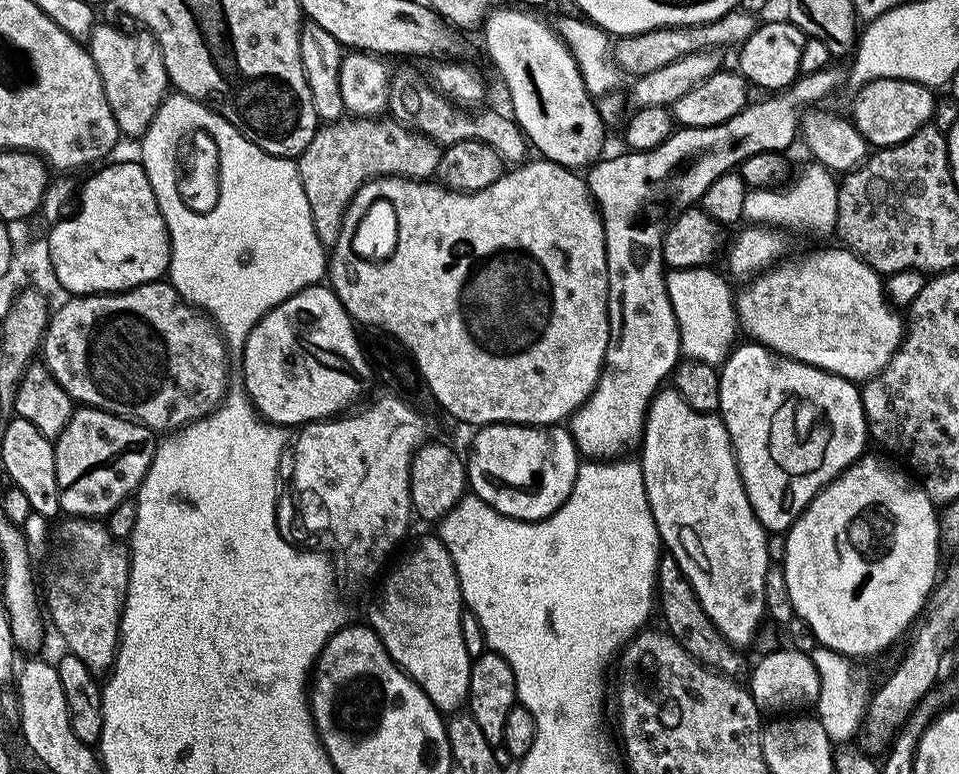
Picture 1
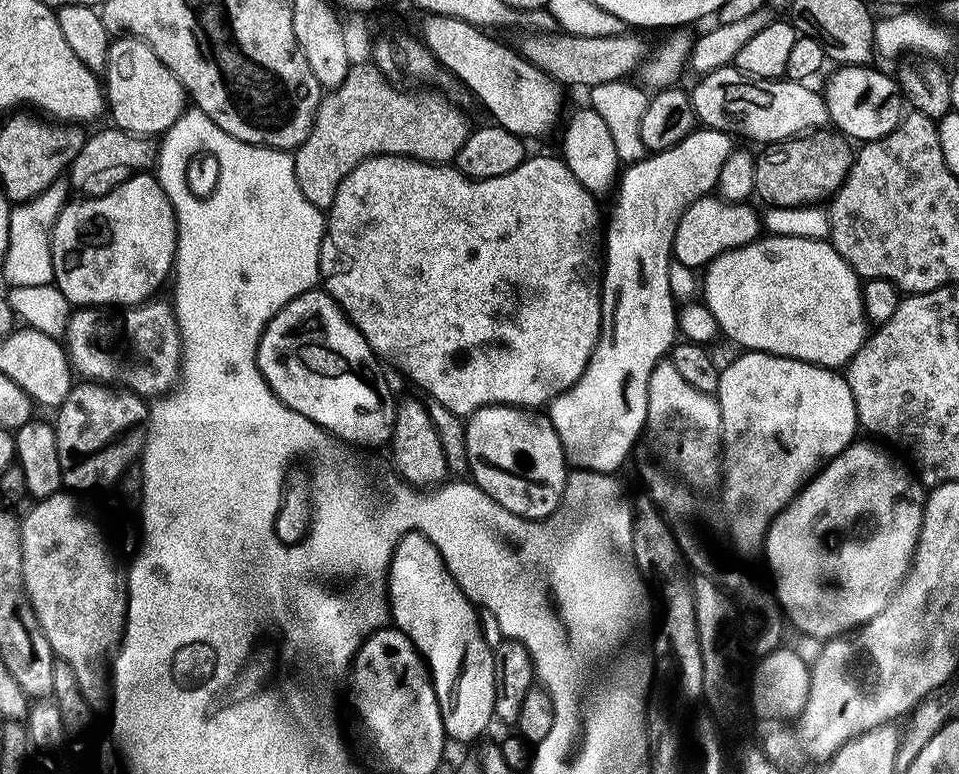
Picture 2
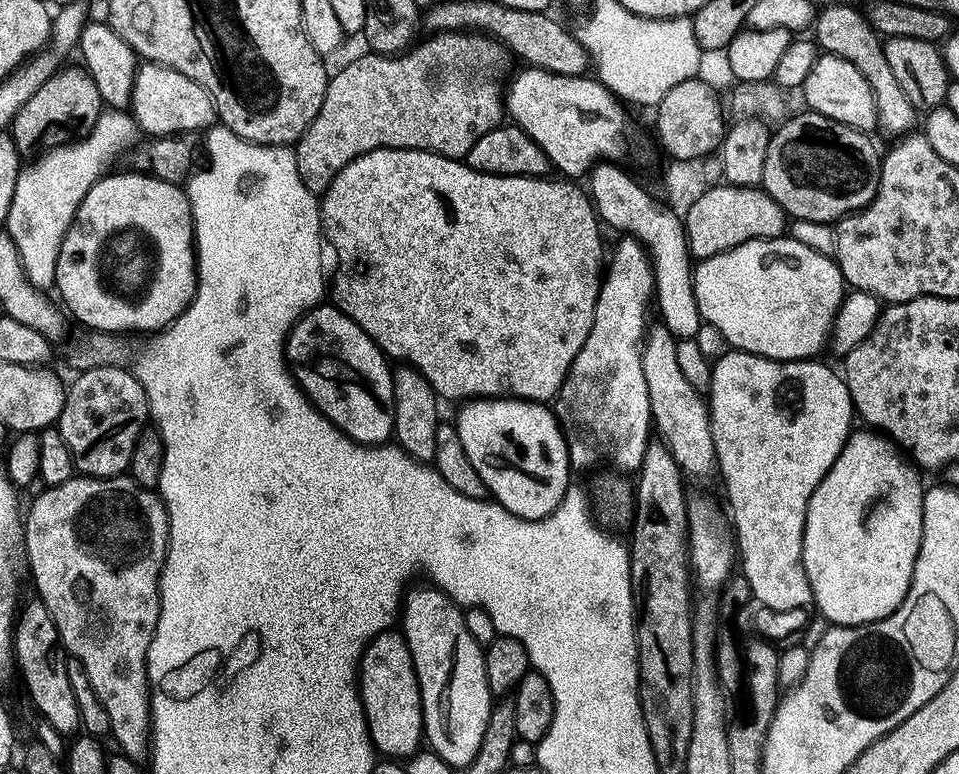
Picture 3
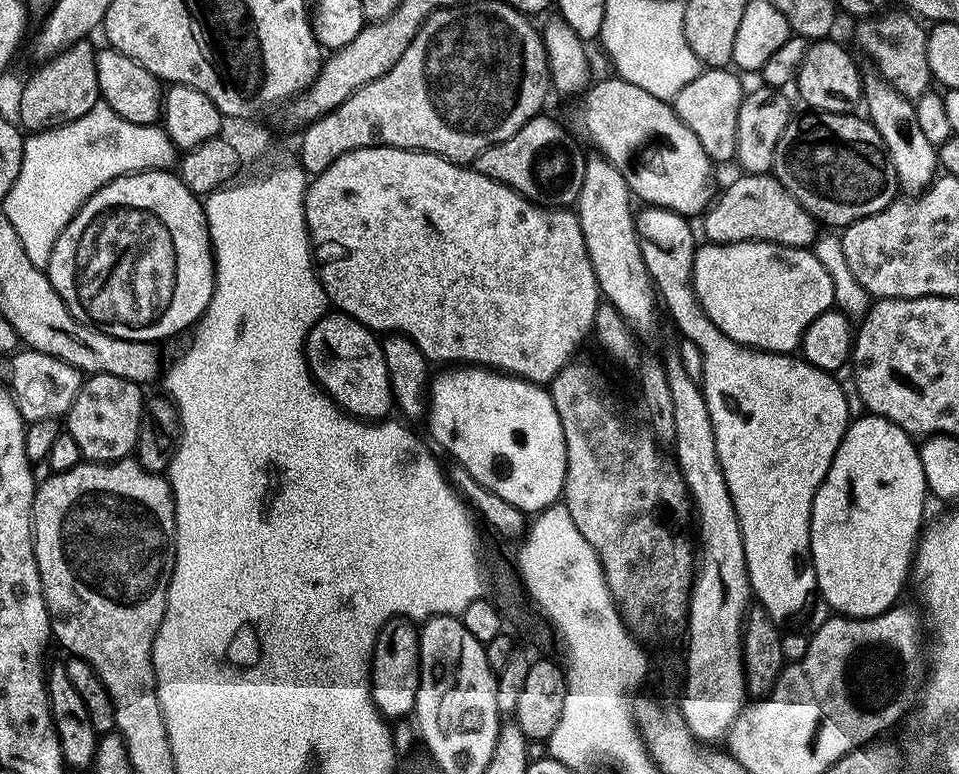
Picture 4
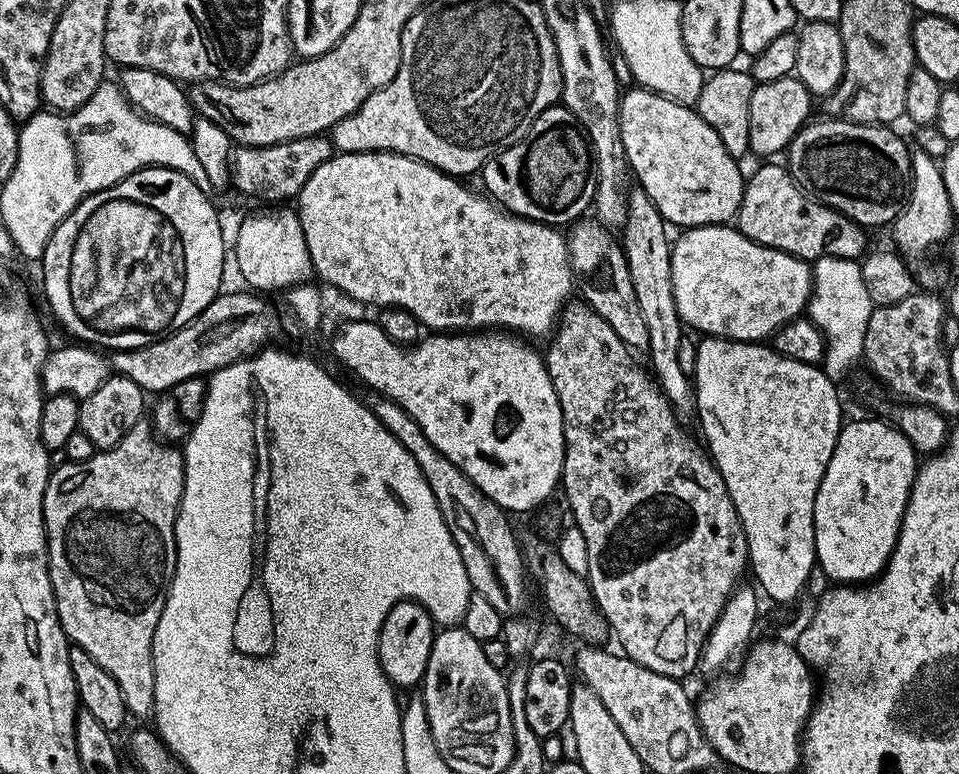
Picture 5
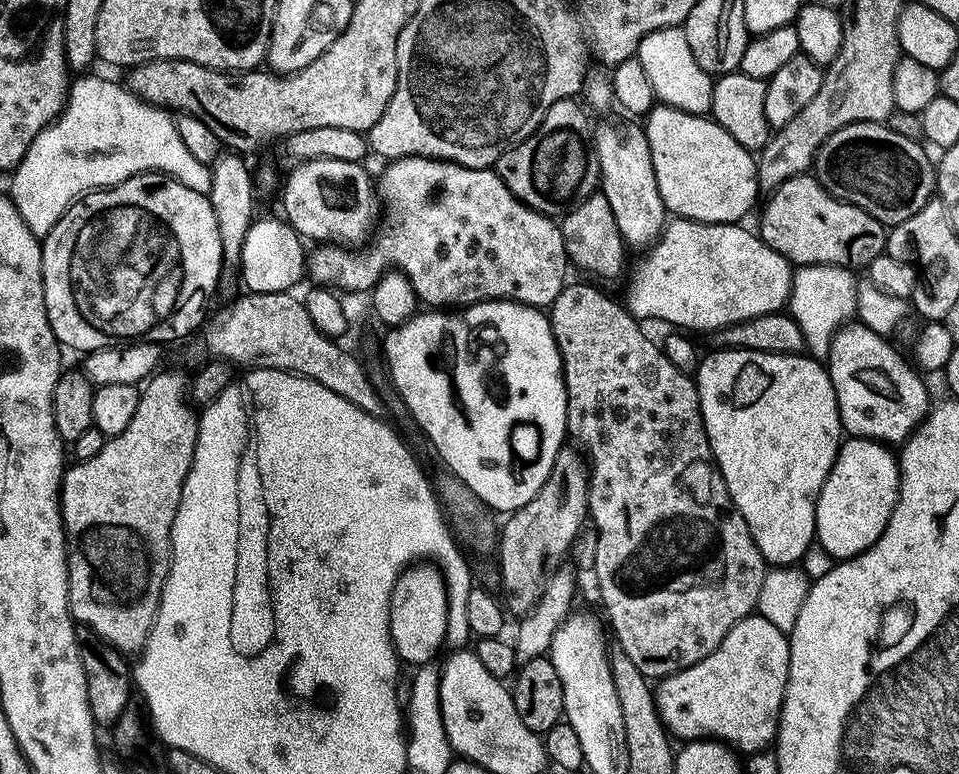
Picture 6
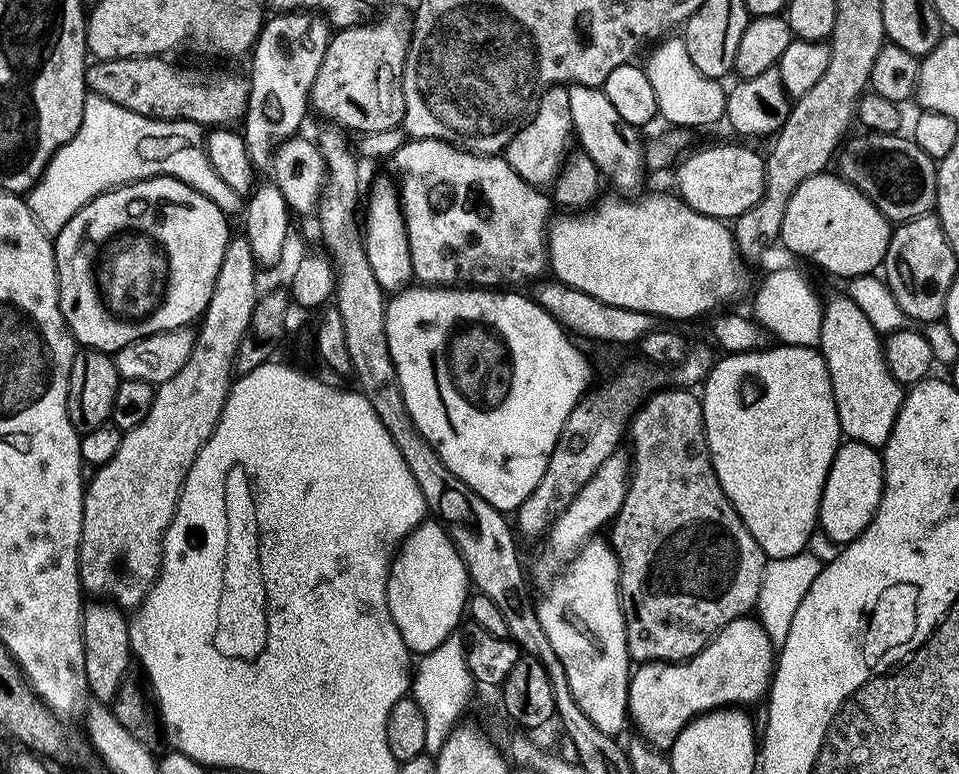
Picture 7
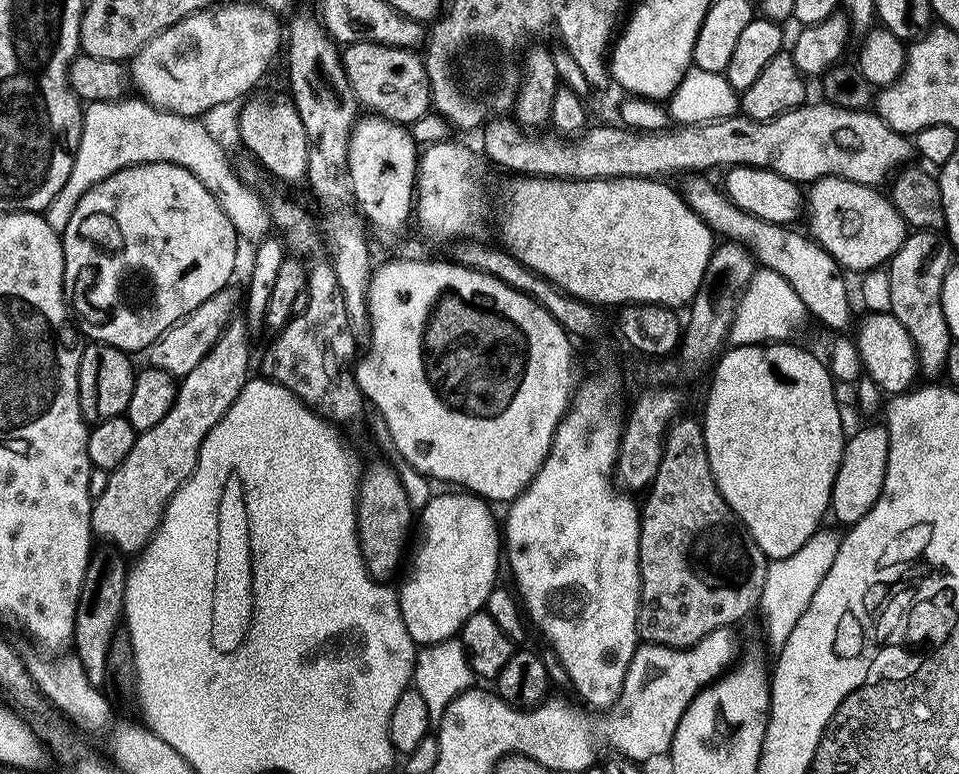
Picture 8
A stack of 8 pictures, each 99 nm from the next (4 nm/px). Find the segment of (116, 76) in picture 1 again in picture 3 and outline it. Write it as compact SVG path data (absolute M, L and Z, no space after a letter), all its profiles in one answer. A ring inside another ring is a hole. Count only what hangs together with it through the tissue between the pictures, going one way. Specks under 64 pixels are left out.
M144 62L132 77L132 98L130 115L136 121L137 129L149 137L175 136L176 133L199 133L217 123L216 104L212 95L198 82L178 74L178 70L161 64Z

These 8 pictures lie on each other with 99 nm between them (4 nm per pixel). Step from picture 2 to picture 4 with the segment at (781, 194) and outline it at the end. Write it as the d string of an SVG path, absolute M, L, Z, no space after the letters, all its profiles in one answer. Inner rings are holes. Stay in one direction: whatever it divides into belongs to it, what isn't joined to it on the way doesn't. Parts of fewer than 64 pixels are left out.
M815 110L805 111L805 116L789 119L788 125L782 130L782 138L778 138L778 146L774 146L774 158L772 159L771 175L776 177L778 182L782 182L782 186L798 201L813 220L821 225L833 224L833 229L843 230L849 224L858 222L862 218L866 218L870 214L878 214L878 210L886 210L886 206L890 206L892 201L898 196L898 181L896 179L896 171L892 165L888 163L888 154L884 151L884 145L880 143L880 136L876 133L876 127L872 121L865 118L863 115L852 116L848 112L818 112Z

